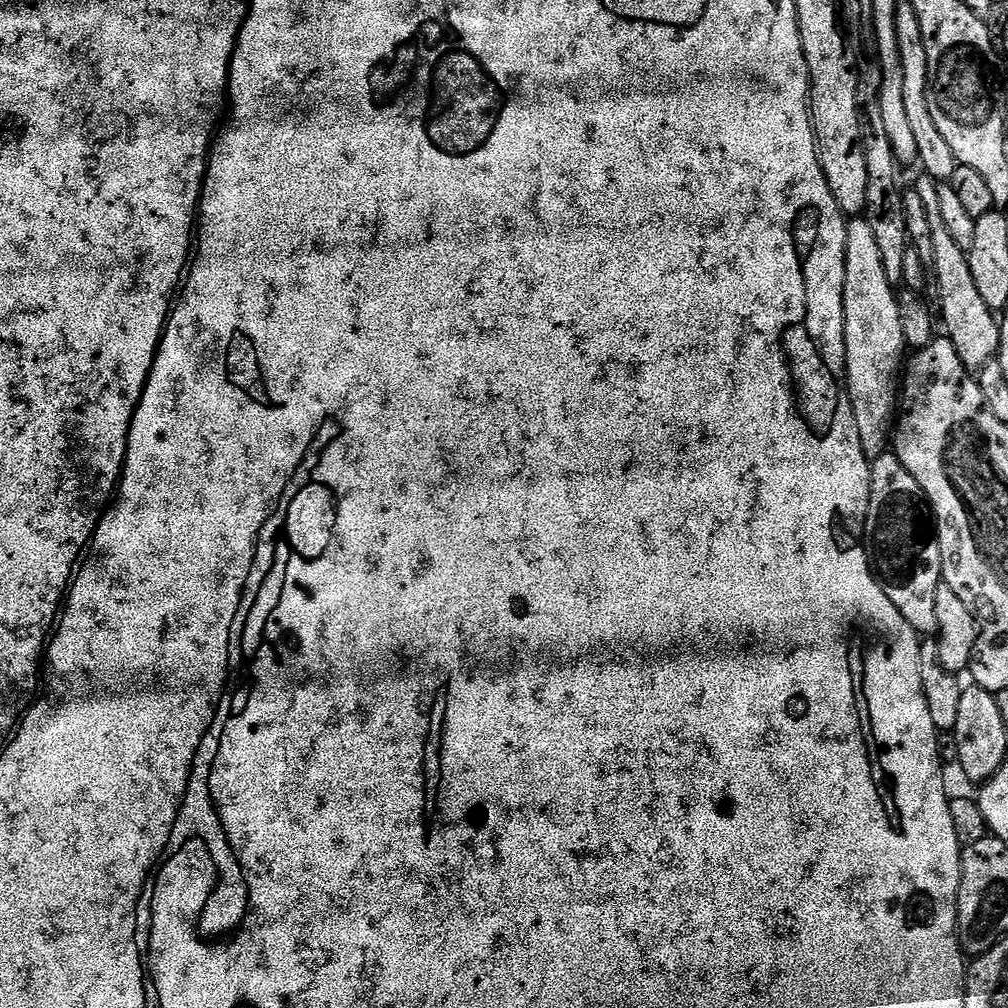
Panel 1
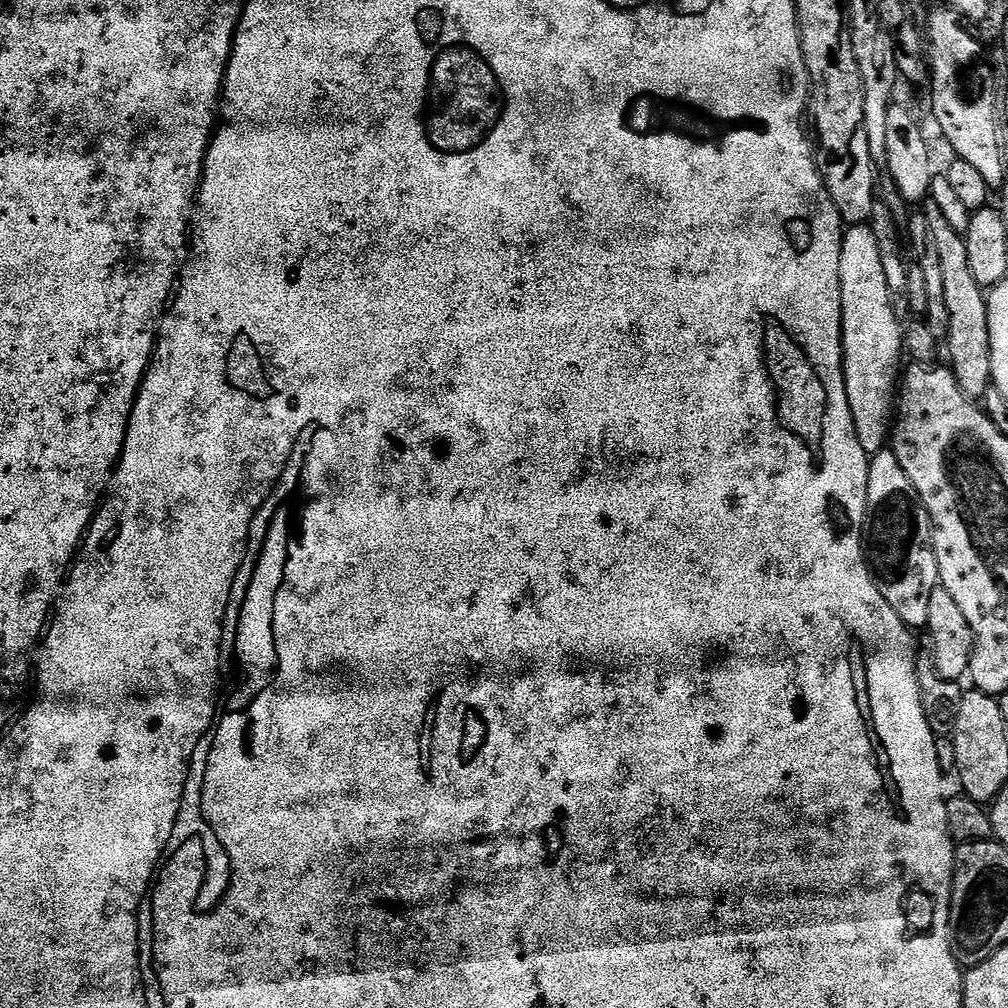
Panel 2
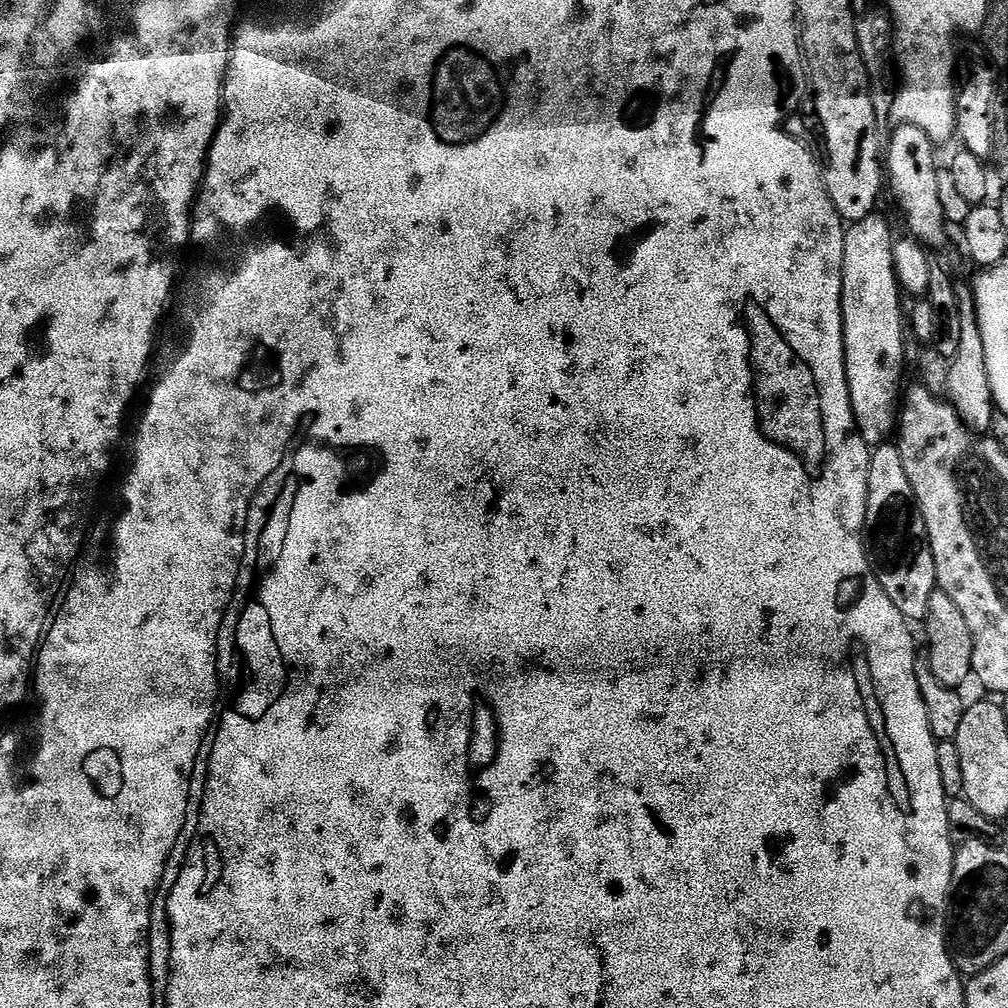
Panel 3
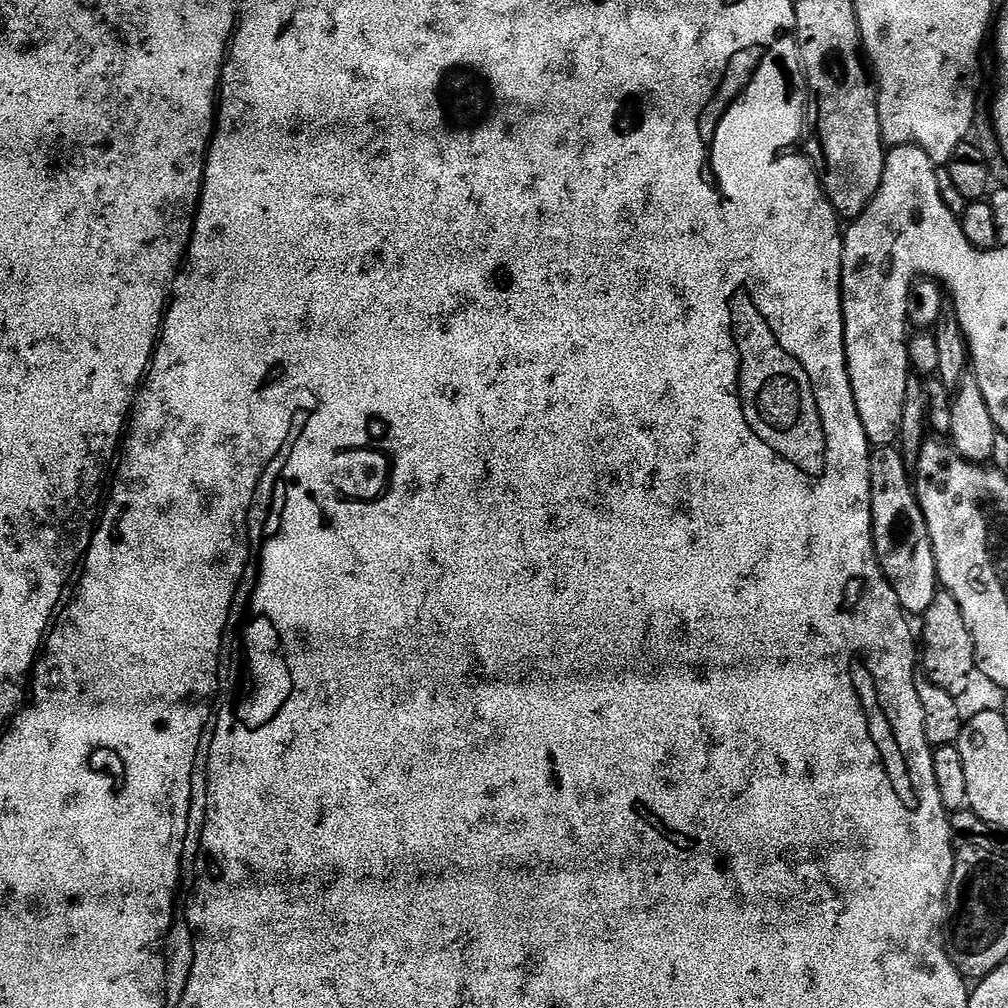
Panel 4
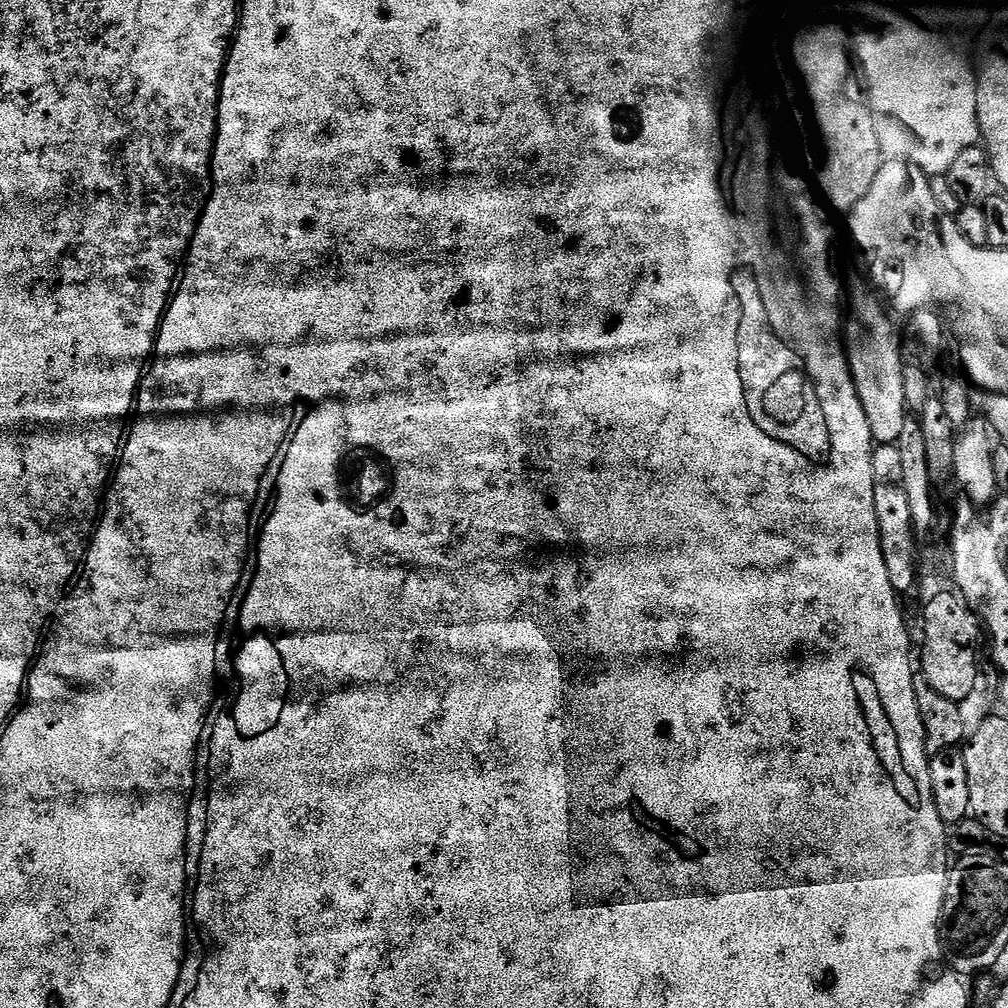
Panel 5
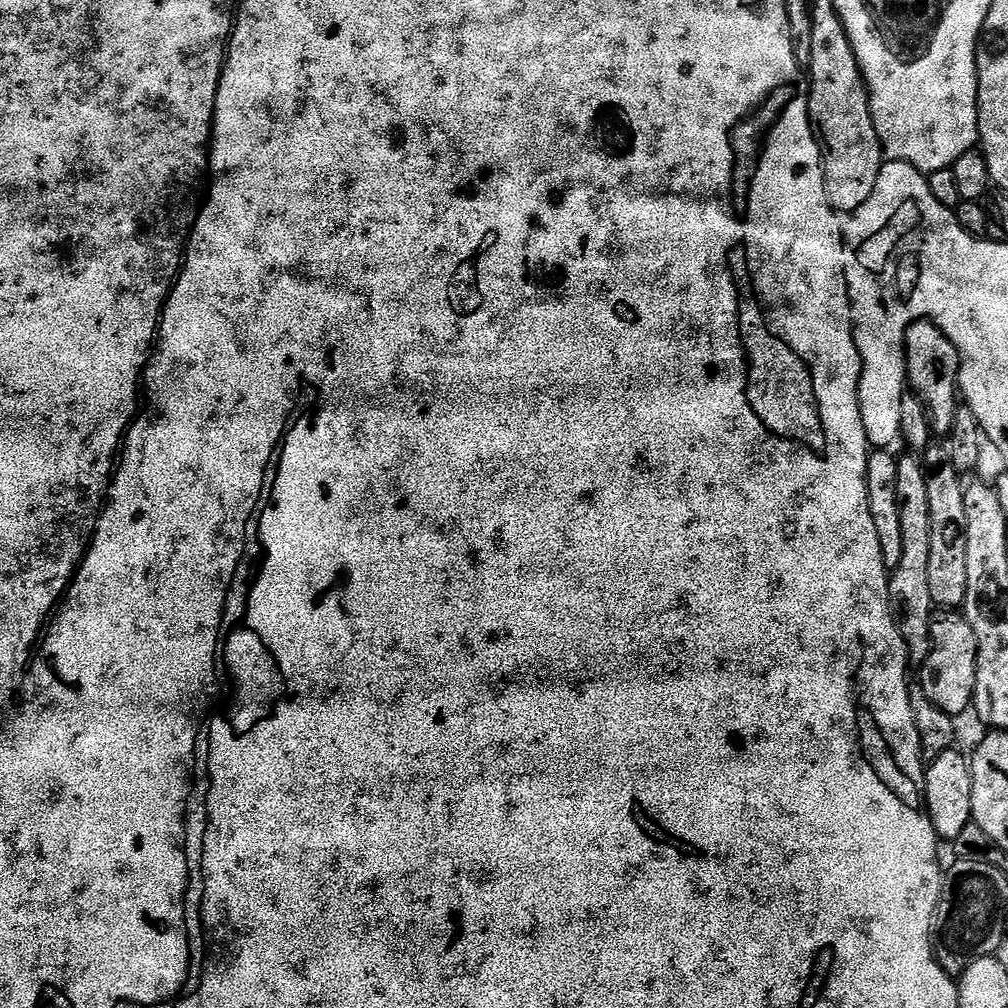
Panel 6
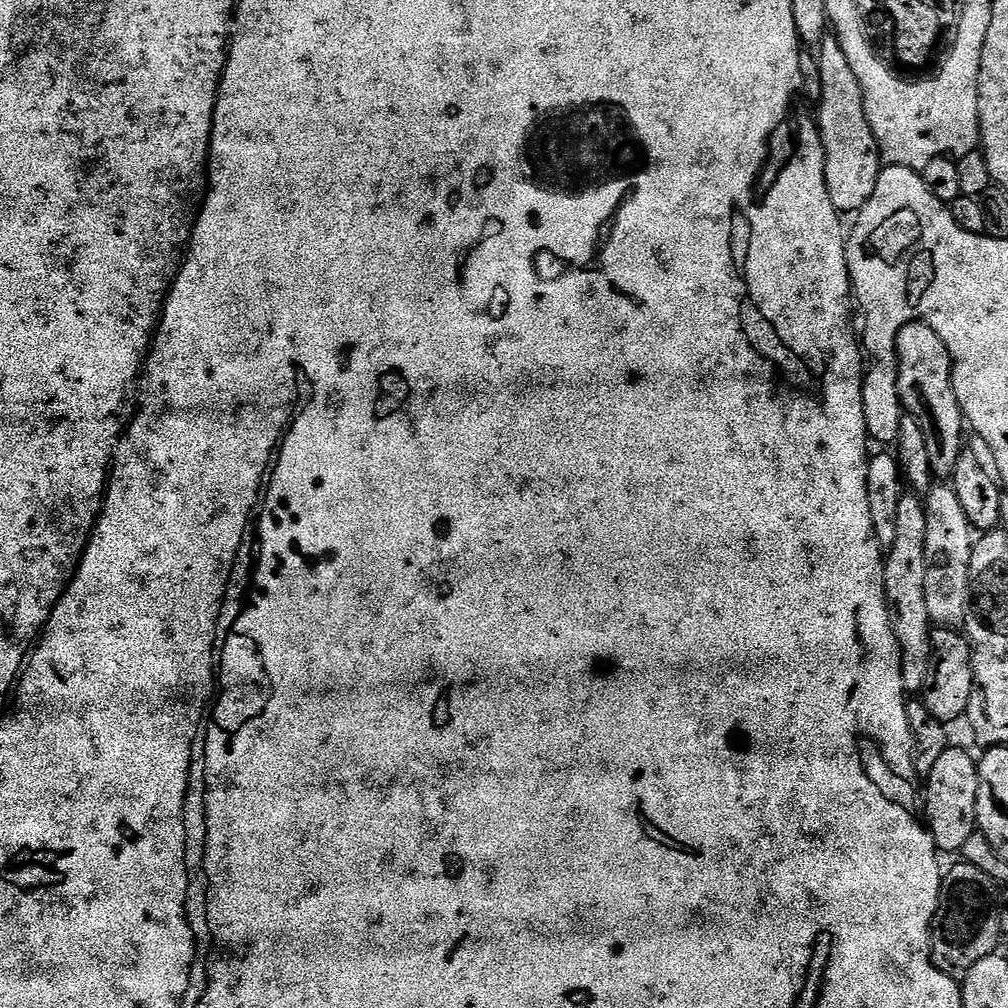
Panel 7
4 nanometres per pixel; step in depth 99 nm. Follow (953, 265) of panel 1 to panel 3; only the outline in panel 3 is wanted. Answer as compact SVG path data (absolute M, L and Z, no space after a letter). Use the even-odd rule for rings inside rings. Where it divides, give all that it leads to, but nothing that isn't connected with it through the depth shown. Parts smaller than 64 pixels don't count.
M964 284L955 285L962 334L958 337L958 350L948 366L946 399L958 414L961 422L977 434L984 434L992 427L992 419L997 414L996 403L990 390L990 374L986 374L986 346L982 346L982 330L976 317L976 297L973 289Z

